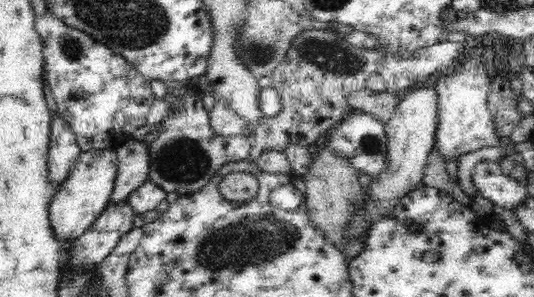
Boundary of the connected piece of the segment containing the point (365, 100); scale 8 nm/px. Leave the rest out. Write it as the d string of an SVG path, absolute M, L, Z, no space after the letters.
M365 88L350 93L346 100L351 107L361 109L361 111L371 114L375 119L387 123L400 99L399 94L389 90L374 92Z

